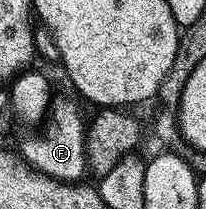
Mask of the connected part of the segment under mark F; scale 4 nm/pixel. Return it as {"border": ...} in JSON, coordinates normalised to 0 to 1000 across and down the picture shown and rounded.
{"border":[[[267,455],[248,474],[233,531],[233,589],[243,584],[243,598],[228,612],[194,617],[189,632],[155,636],[150,651],[117,656],[92,679],[78,727],[126,785],[165,804],[170,818],[204,823],[233,852],[316,871],[379,871],[403,856],[393,842],[422,837],[427,823],[417,766],[417,598],[427,574],[413,550],[398,560],[393,507],[403,512],[403,502],[354,455],[340,459]]]}

